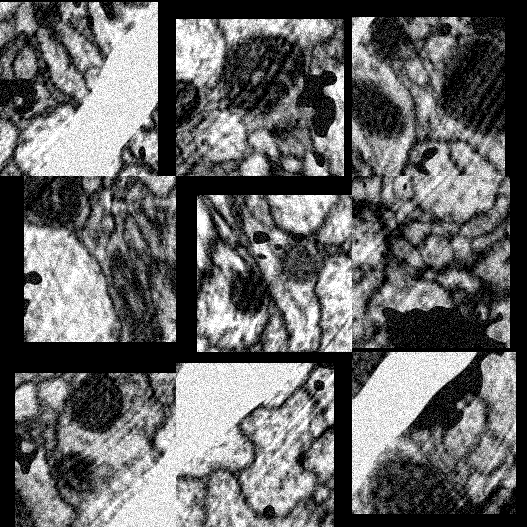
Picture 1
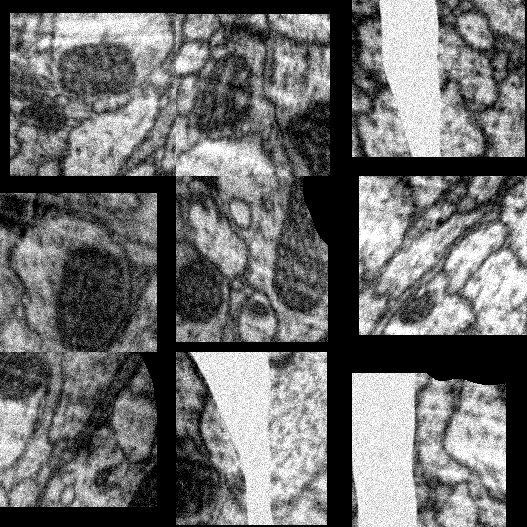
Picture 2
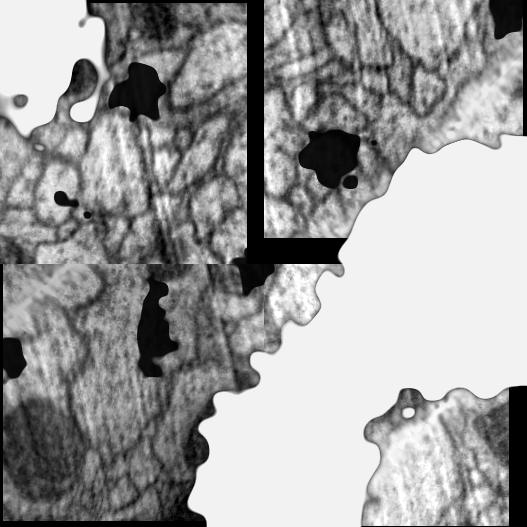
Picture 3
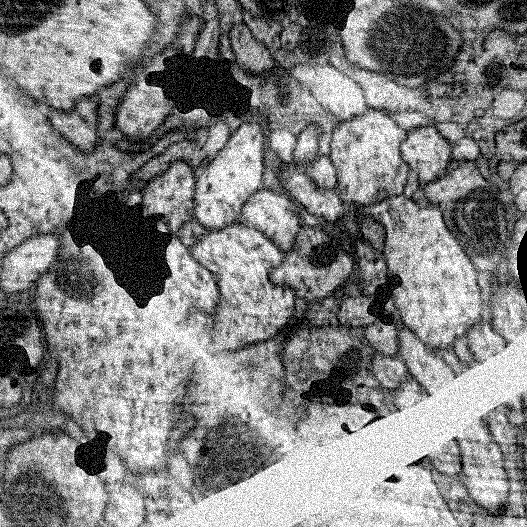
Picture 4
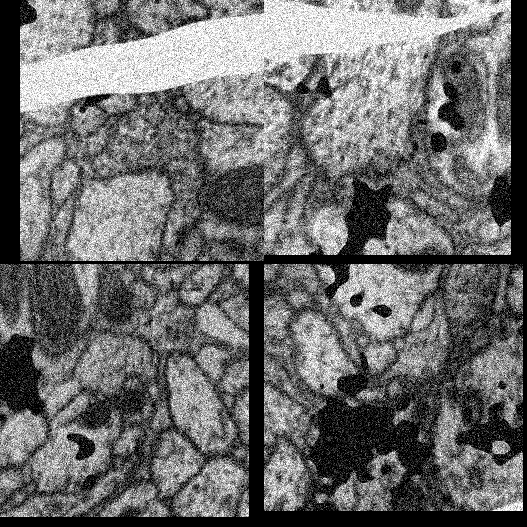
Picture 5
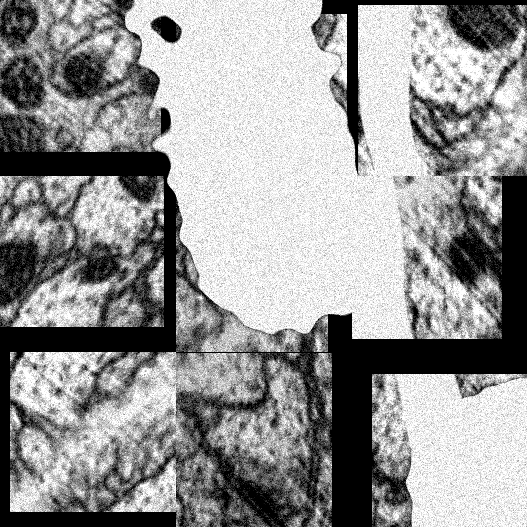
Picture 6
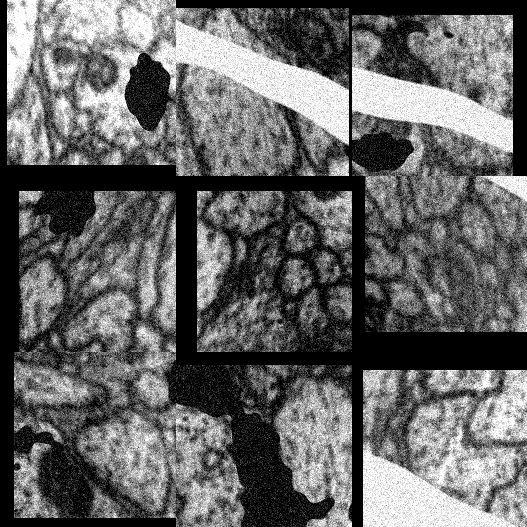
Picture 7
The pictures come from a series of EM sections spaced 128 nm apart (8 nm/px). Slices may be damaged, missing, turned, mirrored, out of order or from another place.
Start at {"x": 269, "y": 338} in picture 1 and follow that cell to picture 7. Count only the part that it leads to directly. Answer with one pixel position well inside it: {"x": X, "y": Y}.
{"x": 295, "y": 276}

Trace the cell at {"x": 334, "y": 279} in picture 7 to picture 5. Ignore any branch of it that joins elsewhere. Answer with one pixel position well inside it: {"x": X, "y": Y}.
{"x": 106, "y": 39}

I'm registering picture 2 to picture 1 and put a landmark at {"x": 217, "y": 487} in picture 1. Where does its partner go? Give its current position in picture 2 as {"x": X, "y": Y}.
{"x": 186, "y": 375}

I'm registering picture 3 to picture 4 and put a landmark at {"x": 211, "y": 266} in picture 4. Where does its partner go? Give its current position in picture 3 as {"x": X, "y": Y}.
{"x": 284, "y": 227}

